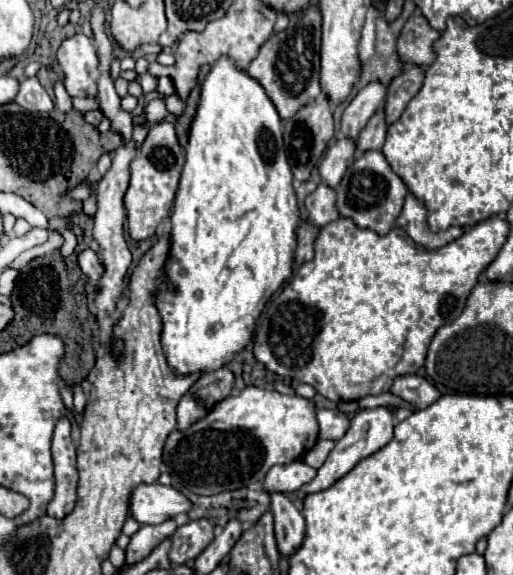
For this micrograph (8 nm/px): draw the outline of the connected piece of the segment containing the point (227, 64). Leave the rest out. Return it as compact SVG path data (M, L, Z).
M222 55L212 65L212 69L208 71L208 75L202 83L198 109L196 109L196 115L194 115L194 121L192 121L190 133L188 133L186 165L184 165L184 171L180 177L180 187L178 187L176 201L174 201L174 213L170 219L172 219L172 249L170 249L170 257L166 261L166 275L170 279L170 283L176 287L176 291L162 291L162 293L158 293L158 299L156 299L158 311L162 313L162 325L164 325L162 347L164 347L170 367L178 375L186 375L186 373L194 373L194 371L212 371L212 369L218 369L224 363L228 363L252 339L254 323L260 317L264 305L268 303L272 293L278 287L282 287L282 283L290 277L292 257L294 257L294 247L296 247L296 225L300 219L296 195L292 189L292 171L290 171L290 165L288 165L288 159L284 153L280 115L278 115L276 107L272 105L270 97L266 95L266 91L262 89L262 85L254 77L250 77L244 69L238 69L236 63L228 55Z

